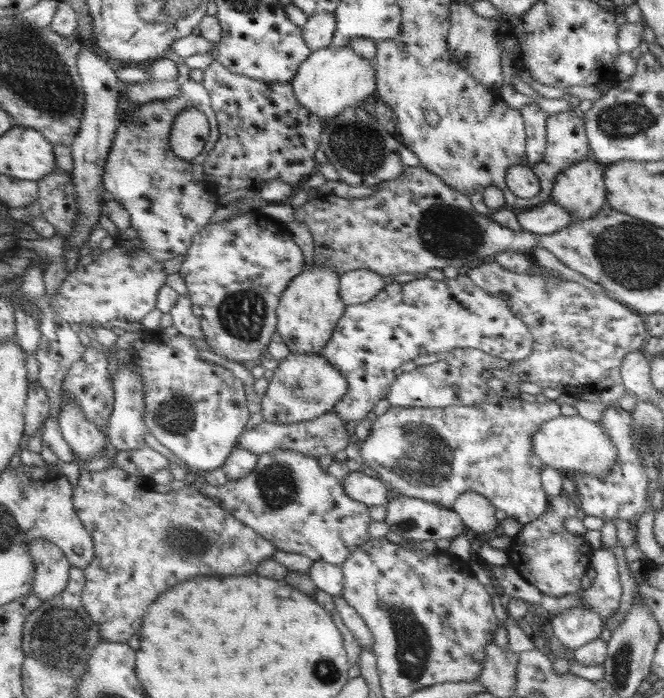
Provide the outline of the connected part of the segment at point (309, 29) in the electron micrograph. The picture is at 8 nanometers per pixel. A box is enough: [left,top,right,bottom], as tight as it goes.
[304,8,338,51]

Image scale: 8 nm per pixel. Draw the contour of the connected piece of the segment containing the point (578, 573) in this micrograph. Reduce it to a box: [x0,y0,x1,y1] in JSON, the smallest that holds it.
[504,492,592,597]

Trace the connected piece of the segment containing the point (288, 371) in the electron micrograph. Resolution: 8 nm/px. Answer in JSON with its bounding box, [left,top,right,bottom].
[261,353,349,424]

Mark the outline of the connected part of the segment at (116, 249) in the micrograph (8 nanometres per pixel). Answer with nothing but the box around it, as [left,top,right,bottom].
[48,240,167,327]

